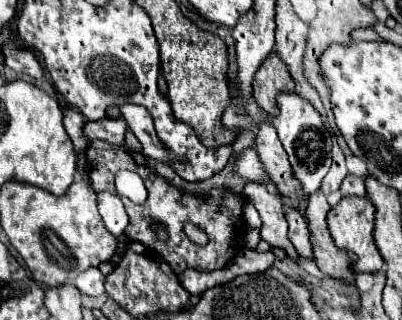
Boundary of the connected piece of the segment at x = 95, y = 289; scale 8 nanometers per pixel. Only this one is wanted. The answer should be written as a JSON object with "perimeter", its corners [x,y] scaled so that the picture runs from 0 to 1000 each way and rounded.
{"perimeter":[[[226,834],[221,847],[206,847],[197,866],[192,866],[192,884],[187,897],[211,916],[211,922],[226,922],[226,928],[246,928],[261,916],[261,866],[251,859],[251,847],[241,834]]]}

